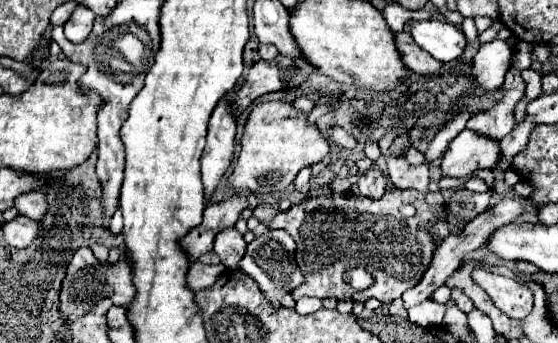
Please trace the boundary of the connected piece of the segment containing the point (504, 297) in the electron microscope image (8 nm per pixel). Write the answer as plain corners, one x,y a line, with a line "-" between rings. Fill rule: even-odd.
475,267
471,277
493,299
495,307
501,309
501,313
505,313
507,317
523,319
531,313
533,293
527,285
519,283
517,279
493,275
485,267

